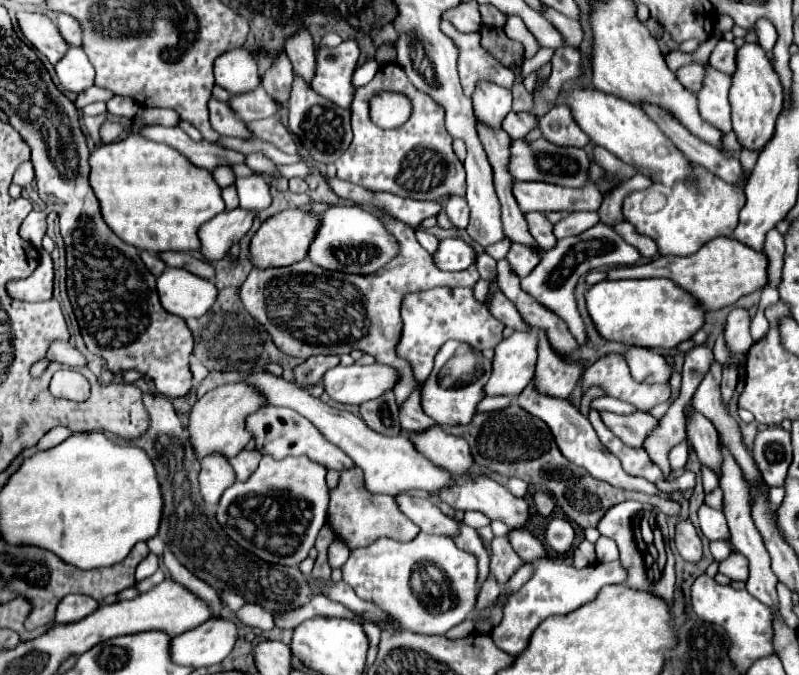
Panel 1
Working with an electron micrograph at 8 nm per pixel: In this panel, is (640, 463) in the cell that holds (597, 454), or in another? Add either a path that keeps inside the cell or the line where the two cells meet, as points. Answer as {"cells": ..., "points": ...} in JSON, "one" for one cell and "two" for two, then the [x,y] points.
{"cells":"two","points":[[588,417],[593,429],[597,432],[600,442],[617,457],[623,469],[629,475],[642,477],[656,484]]}

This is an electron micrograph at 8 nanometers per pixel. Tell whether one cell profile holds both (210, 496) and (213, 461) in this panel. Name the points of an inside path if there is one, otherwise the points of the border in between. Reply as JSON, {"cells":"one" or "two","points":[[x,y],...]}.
{"cells":"one","points":[[217,479]]}

